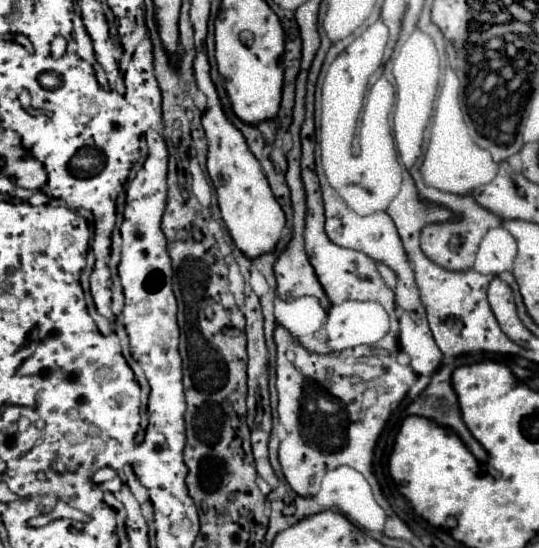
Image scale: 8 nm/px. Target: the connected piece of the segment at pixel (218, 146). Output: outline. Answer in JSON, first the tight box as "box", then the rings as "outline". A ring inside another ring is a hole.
{"box":[195,50,285,258],"outline":[[[203,50],[197,52],[195,62],[195,78],[197,78],[197,88],[207,96],[207,108],[203,112],[203,128],[205,128],[205,136],[207,136],[207,144],[209,144],[209,152],[207,152],[207,172],[209,178],[217,190],[217,200],[219,200],[219,208],[221,208],[221,216],[223,222],[235,242],[235,246],[249,258],[257,258],[265,252],[271,252],[277,244],[277,240],[281,238],[281,230],[285,228],[285,214],[279,206],[279,202],[275,200],[269,182],[261,170],[261,164],[257,162],[257,158],[253,158],[255,162],[247,162],[247,142],[243,138],[243,134],[229,122],[229,118],[223,112],[219,94],[215,90],[215,84],[211,82],[209,76],[209,60],[207,54]],[[235,144],[243,144],[241,152],[239,148],[235,148]]]}

